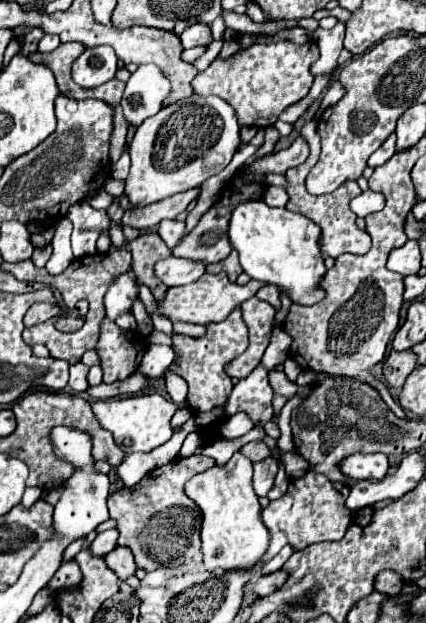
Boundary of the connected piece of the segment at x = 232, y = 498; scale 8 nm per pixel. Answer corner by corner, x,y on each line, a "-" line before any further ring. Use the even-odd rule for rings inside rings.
236,452
224,466
214,464
212,468
192,476
184,486
184,494
198,506
202,516
200,540
208,572
222,576
228,570
258,562
266,552
270,538
260,518
262,506
252,488
252,462
246,456

